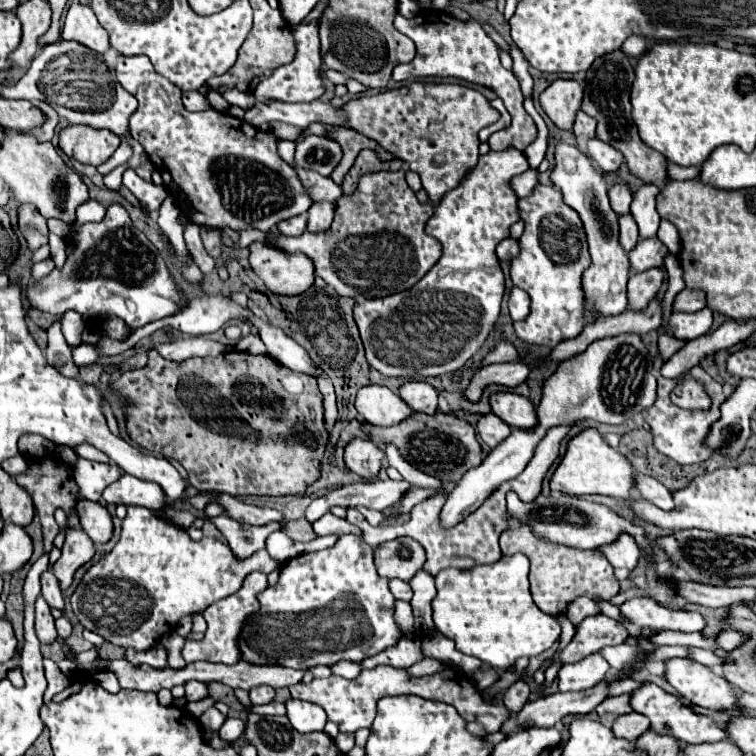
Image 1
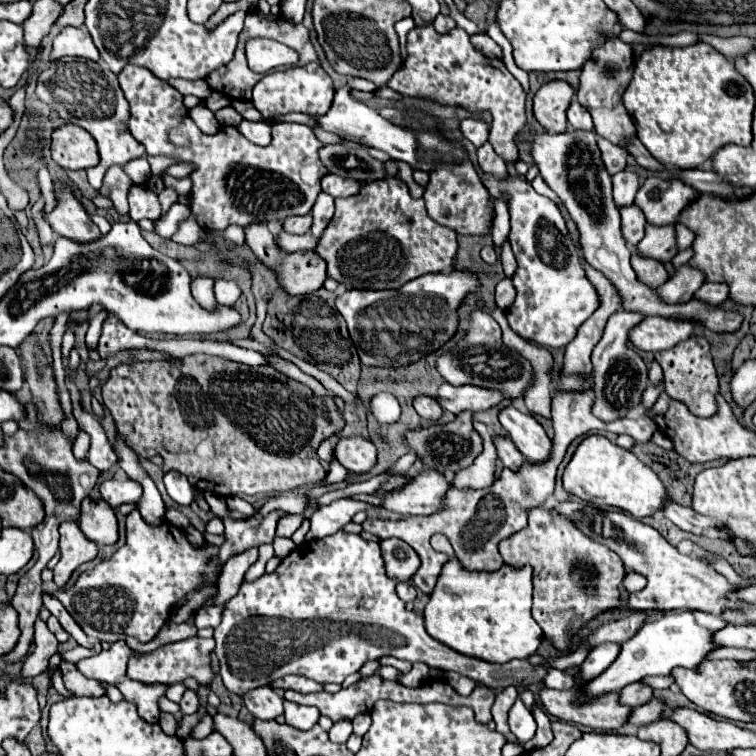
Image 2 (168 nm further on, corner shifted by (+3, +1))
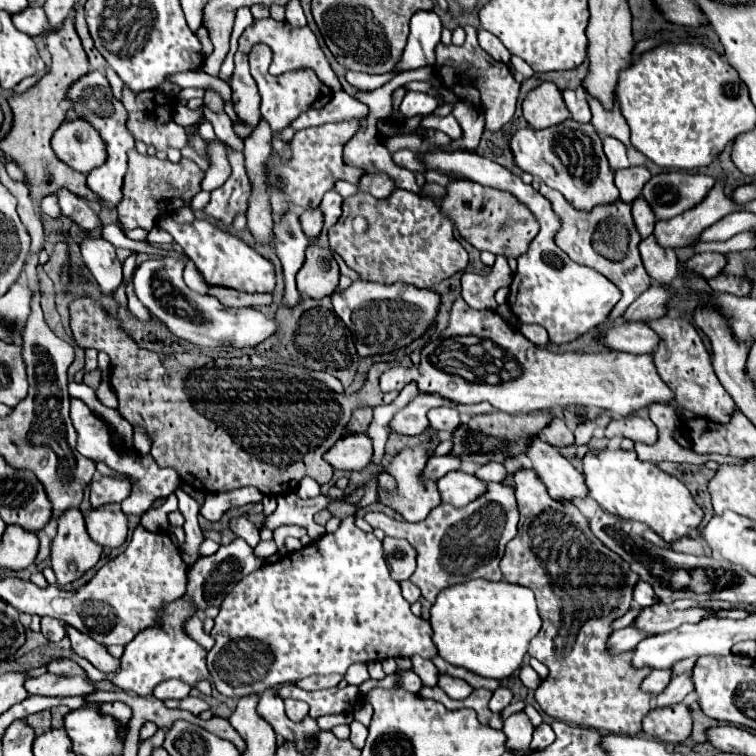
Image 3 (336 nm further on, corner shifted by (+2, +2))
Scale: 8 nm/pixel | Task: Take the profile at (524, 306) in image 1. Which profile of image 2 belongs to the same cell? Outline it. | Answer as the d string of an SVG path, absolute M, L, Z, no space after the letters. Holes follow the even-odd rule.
M504 278L502 282L498 282L498 286L496 286L496 304L498 304L498 308L500 310L510 308L512 302L514 302L514 298L516 298L516 290L514 290L512 280Z

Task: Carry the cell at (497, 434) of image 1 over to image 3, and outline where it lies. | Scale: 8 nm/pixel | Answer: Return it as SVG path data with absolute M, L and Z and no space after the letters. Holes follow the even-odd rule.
M517 471L513 479L517 509L521 515L519 533L507 545L499 567L507 583L529 587L535 593L539 615L543 619L541 631L529 645L529 655L539 659L549 669L549 675L535 691L535 701L553 719L591 727L597 731L637 735L641 733L641 719L653 707L653 695L641 691L641 681L649 675L651 669L631 669L633 651L611 655L607 649L607 639L613 633L611 623L629 611L639 575L633 573L621 557L615 557L611 549L597 541L589 529L589 521L575 505L553 501L547 493L547 487L533 471Z

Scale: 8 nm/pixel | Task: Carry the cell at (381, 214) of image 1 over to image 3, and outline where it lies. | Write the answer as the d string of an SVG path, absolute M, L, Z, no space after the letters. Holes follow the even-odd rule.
M405 189L393 191L385 201L379 201L369 193L347 197L341 219L327 235L331 249L365 281L387 285L403 281L417 289L427 289L467 267L467 251L455 239L453 223L439 213L431 199L423 199ZM357 217L365 221L363 229L355 229Z

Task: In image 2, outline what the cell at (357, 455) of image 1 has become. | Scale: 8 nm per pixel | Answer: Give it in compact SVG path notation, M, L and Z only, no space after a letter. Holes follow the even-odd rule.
M362 436L340 438L336 444L336 458L348 472L364 474L370 472L376 464L376 446L372 440L366 440Z

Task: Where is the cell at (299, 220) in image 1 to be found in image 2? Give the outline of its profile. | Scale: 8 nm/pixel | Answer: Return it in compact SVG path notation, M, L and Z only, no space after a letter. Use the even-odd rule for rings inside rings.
M290 216L284 220L284 230L290 234L306 234L312 226L312 216Z

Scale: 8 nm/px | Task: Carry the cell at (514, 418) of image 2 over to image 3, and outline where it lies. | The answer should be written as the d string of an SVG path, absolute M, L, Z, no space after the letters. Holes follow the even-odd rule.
M533 439L527 455L533 461L535 473L543 479L549 495L555 501L573 501L587 497L583 475L555 447L541 439Z

